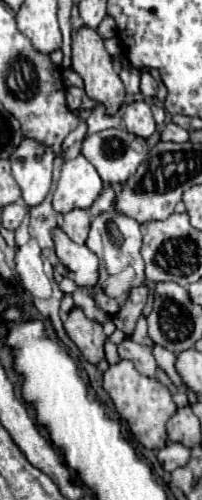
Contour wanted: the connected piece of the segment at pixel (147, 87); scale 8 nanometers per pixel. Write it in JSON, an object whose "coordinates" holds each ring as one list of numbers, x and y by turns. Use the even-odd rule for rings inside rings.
{"coordinates":[[142,71,142,81,140,81,140,91,144,97,154,97,158,91,158,81,154,79,152,73]]}

